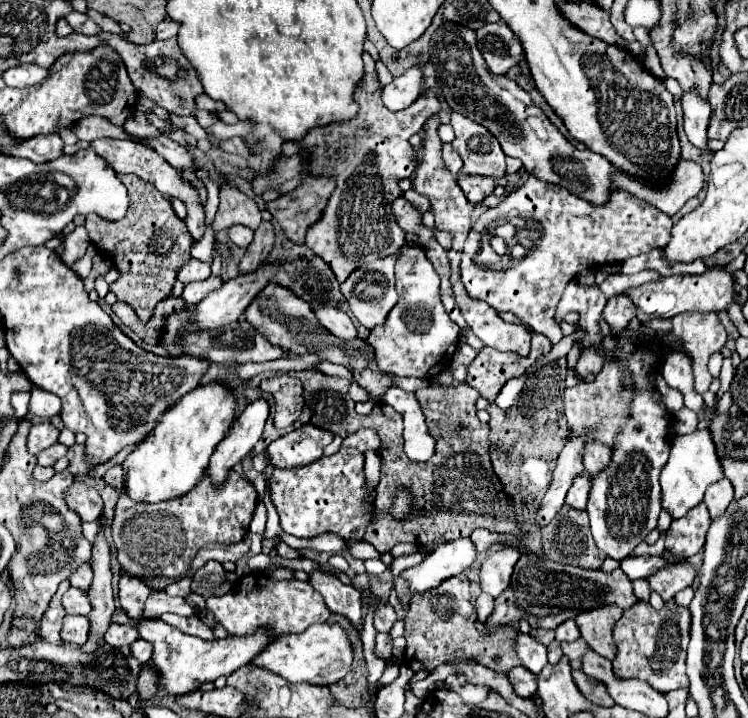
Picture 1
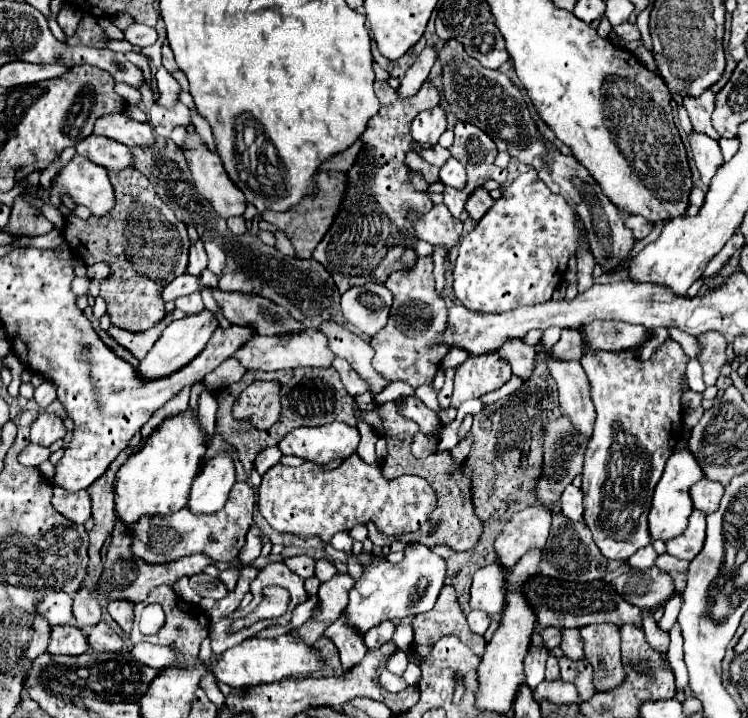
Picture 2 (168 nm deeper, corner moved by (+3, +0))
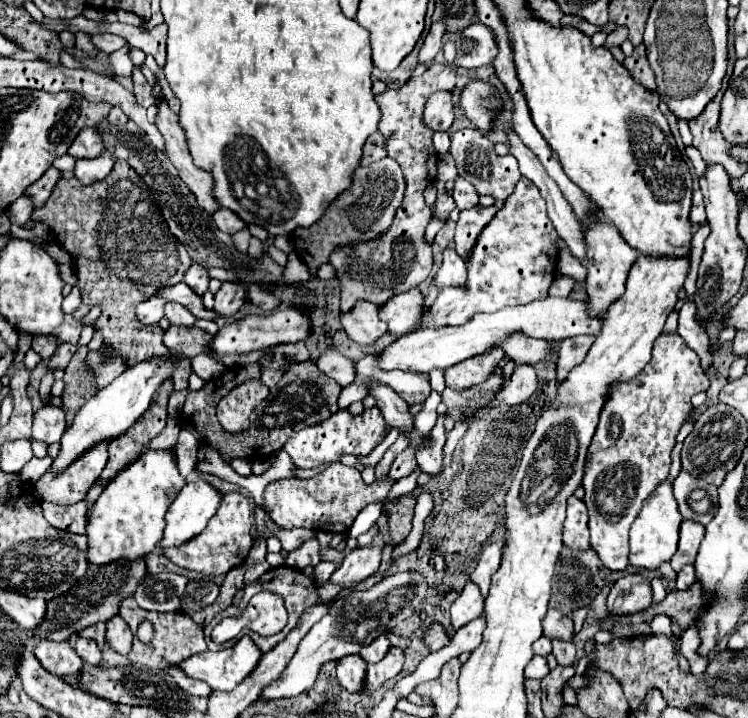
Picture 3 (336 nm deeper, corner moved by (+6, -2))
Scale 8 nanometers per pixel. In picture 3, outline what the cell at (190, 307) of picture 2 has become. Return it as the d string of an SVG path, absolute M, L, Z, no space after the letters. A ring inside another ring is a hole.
M168 303L164 315L170 319L172 325L188 325L188 327L192 327L192 325L198 321L198 317L194 317L194 315L192 315L188 309L184 309L184 305L180 305L180 303Z

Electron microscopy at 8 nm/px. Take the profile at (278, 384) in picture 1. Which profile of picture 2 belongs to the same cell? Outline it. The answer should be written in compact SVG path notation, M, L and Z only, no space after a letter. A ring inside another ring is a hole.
M253 381L233 403L233 417L249 421L255 429L269 429L281 411L281 387L277 381Z

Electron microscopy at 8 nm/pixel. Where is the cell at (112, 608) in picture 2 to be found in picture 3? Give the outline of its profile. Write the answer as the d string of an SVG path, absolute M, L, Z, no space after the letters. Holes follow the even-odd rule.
M120 615L112 617L112 621L106 621L106 639L112 645L112 649L116 645L116 651L122 655L126 655L130 651L132 631L128 631L128 625Z

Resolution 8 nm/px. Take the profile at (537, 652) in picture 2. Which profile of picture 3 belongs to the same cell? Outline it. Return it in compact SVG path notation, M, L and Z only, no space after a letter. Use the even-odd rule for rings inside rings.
M534 655L532 661L526 665L526 671L524 671L524 677L526 679L542 679L546 673L548 673L548 663L546 663L546 657L540 657L540 655Z

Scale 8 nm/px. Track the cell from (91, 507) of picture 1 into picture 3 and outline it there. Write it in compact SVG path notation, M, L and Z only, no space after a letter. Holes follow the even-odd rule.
M42 501L42 509L50 525L58 529L68 529L72 533L86 533L86 501L74 505L56 505Z

